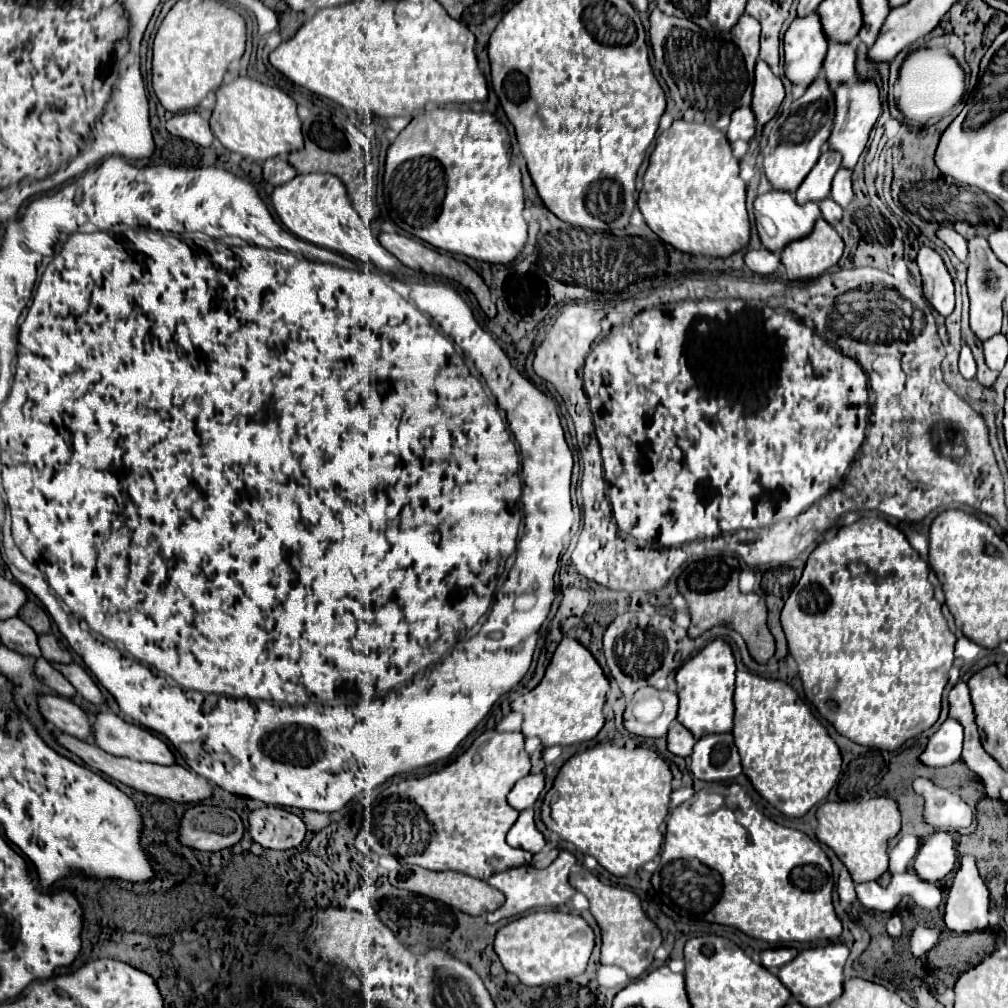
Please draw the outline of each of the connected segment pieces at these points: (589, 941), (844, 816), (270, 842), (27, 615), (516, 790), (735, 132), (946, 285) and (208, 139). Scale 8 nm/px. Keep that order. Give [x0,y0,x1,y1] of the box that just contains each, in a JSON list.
[[494,910,594,986],[816,798,900,884],[248,806,306,850],[18,600,50,634],[508,774,544,812],[728,108,756,142],[918,248,954,316],[166,112,214,148]]

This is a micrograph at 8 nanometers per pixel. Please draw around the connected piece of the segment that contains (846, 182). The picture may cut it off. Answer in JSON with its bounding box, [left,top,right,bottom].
[832,168,852,208]

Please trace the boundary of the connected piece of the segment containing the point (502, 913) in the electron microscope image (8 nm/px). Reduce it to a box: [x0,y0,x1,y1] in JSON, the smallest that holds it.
[488,852,576,924]

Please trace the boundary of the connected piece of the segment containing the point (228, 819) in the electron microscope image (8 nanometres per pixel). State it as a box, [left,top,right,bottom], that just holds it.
[178,804,244,852]

